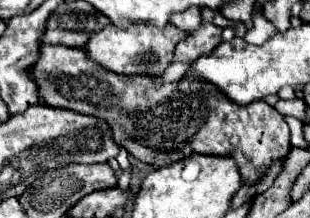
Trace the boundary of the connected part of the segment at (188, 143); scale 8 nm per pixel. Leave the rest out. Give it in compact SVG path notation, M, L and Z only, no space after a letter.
M40 45L38 61L28 69L28 73L38 85L38 97L42 99L42 103L50 107L72 109L84 115L102 117L112 127L114 141L126 147L130 155L134 155L138 161L152 163L154 167L172 165L180 159L190 157L192 153L222 155L236 159L242 175L242 185L256 185L262 179L266 167L274 161L284 159L292 149L288 123L274 107L270 107L266 101L254 101L248 107L234 105L228 97L218 93L214 85L204 81L198 83L184 77L178 83L154 87L152 77L130 77L102 69L100 65L86 59L82 49L70 49L62 45Z

